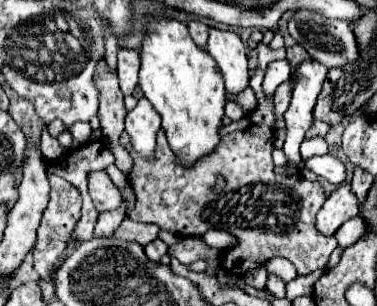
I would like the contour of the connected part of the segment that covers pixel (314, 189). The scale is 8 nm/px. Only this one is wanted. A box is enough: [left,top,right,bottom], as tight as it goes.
[119,42,337,275]

